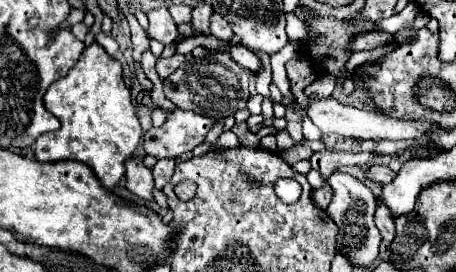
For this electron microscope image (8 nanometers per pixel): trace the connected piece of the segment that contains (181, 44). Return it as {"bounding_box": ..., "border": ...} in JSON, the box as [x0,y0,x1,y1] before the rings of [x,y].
{"bounding_box":[174,37,206,55],"border":[[[192,37],[192,39],[176,39],[174,41],[176,45],[176,53],[182,53],[182,55],[188,55],[194,47],[198,45],[204,45],[206,47],[206,37]]]}

